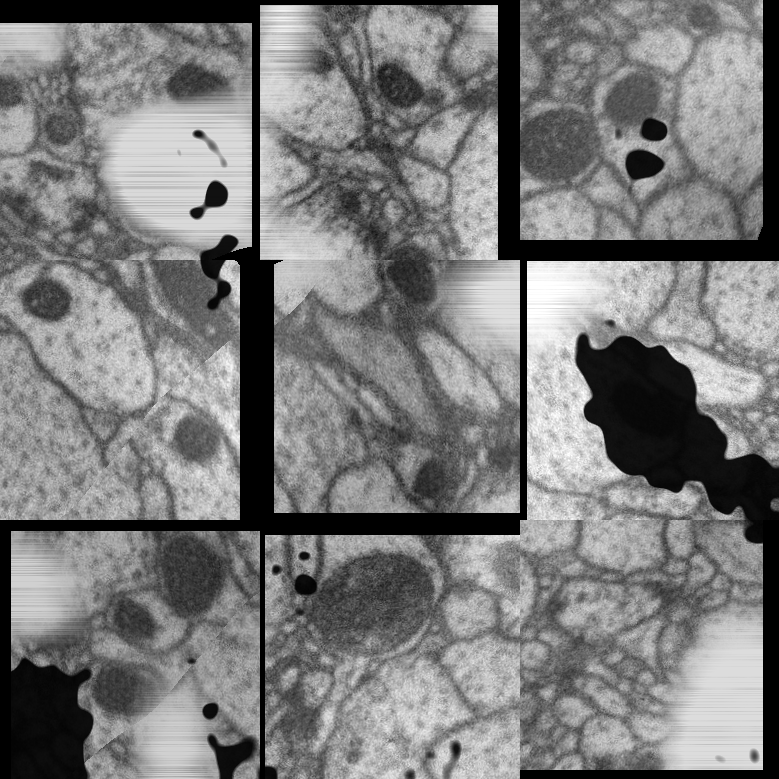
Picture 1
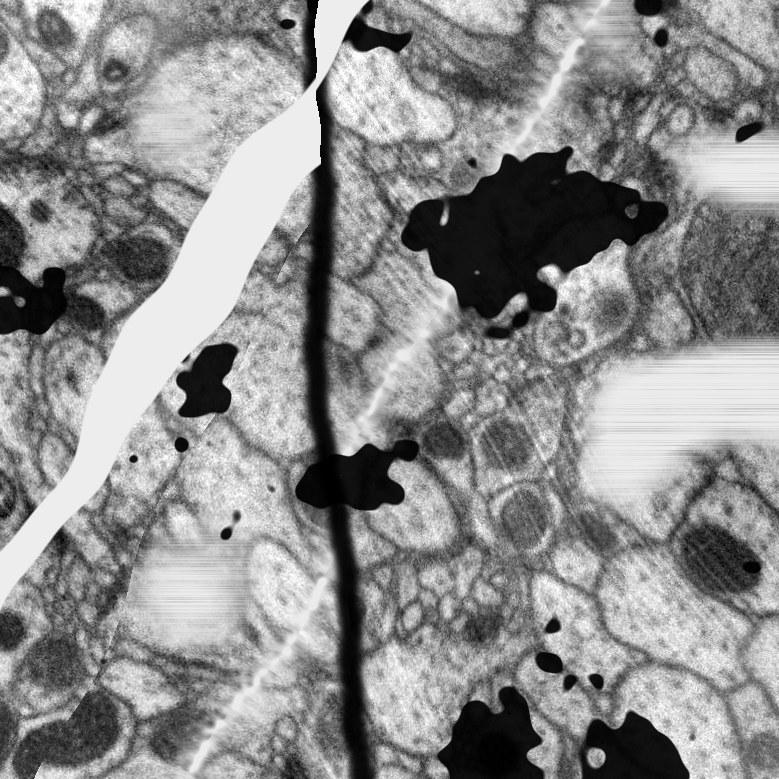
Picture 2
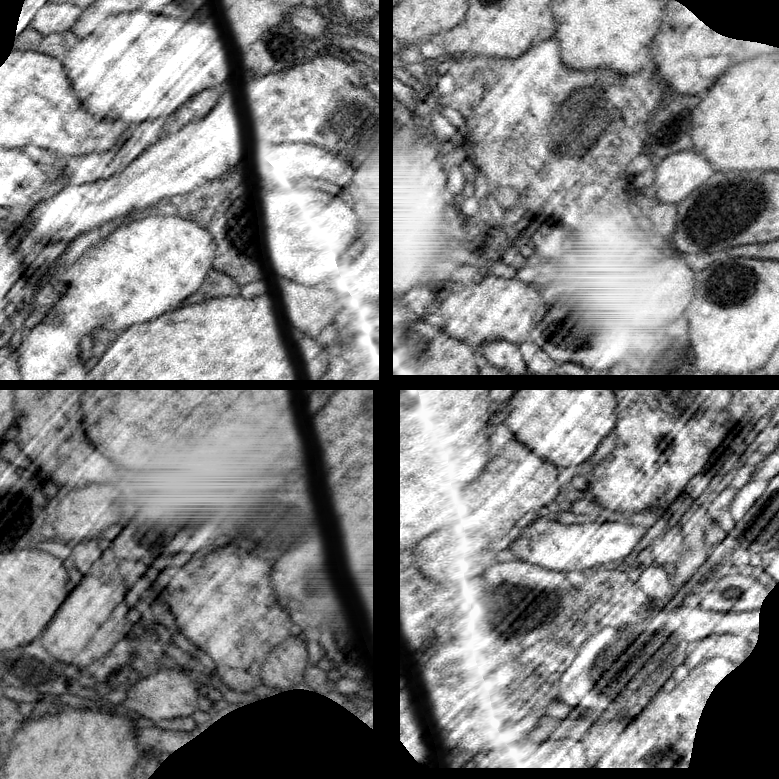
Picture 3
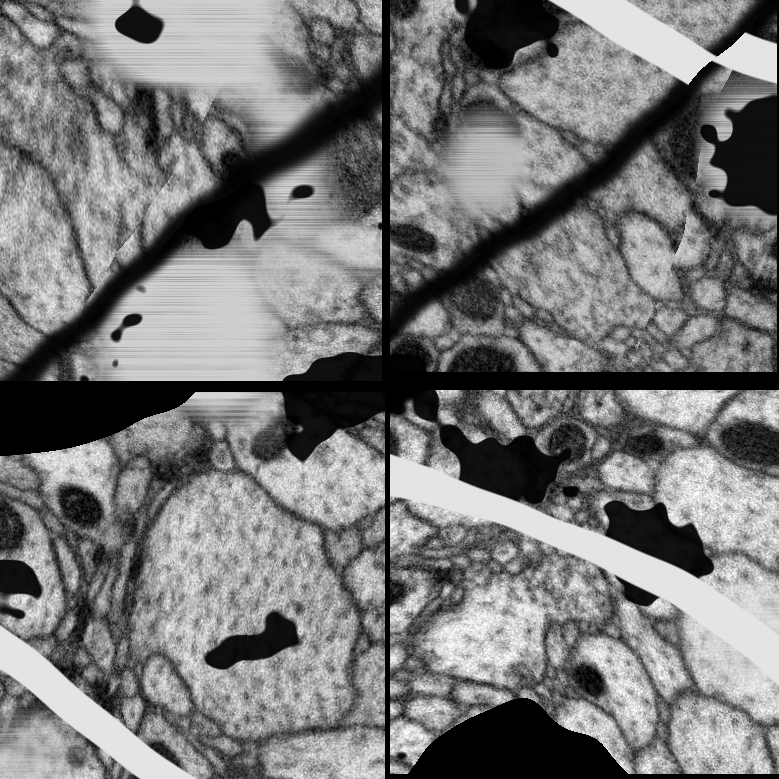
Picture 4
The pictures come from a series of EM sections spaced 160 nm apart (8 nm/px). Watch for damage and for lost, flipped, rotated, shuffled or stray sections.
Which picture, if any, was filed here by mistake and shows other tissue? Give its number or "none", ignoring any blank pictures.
none

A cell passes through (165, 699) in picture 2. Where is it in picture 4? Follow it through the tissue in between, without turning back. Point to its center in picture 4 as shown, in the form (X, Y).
(559, 356)

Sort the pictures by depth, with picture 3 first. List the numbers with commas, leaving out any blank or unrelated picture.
3, 1, 4, 2

